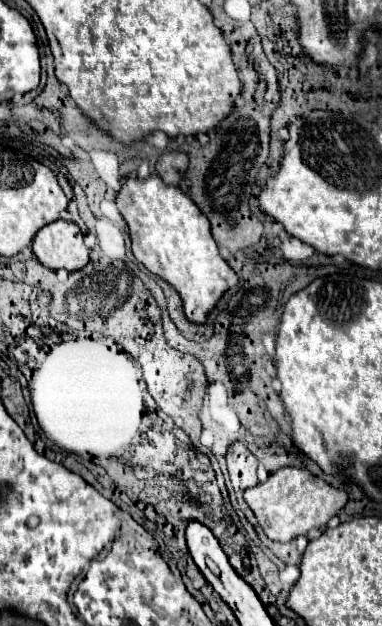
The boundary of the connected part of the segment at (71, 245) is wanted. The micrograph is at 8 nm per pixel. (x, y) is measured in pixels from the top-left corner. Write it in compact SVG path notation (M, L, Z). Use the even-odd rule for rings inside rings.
M56 221L42 227L34 237L34 255L48 269L78 271L88 263L88 247L76 223Z

